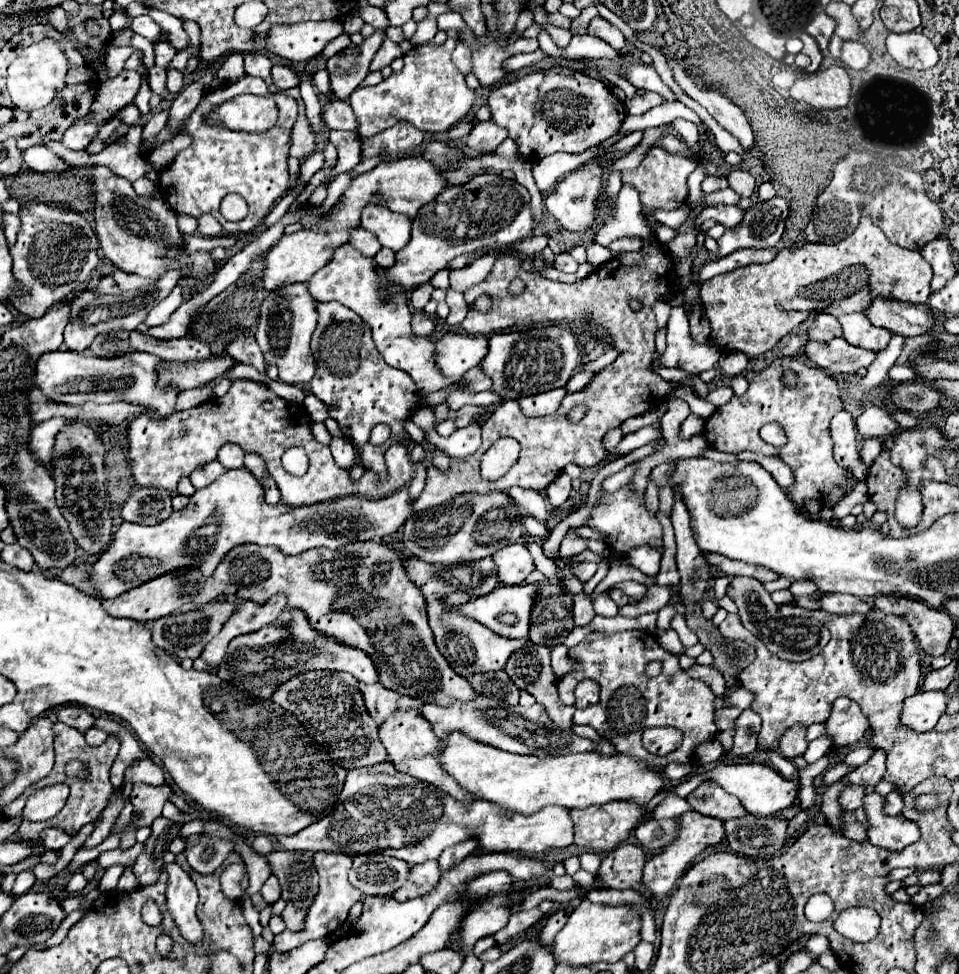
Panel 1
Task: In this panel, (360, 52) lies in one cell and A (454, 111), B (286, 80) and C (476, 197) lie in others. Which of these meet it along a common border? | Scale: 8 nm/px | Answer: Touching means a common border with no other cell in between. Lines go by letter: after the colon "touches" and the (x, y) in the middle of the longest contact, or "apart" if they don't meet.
A: touches (352, 92)
B: apart
C: apart

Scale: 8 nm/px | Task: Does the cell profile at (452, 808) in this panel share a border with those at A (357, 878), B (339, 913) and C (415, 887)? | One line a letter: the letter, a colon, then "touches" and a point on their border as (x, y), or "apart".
A: touches (384, 854)
B: touches (334, 852)
C: touches (423, 861)

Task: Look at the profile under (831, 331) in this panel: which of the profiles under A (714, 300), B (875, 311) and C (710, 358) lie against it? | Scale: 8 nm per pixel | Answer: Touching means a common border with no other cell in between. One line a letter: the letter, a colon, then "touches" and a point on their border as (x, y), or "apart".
A: touches (829, 314)
B: apart
C: apart

